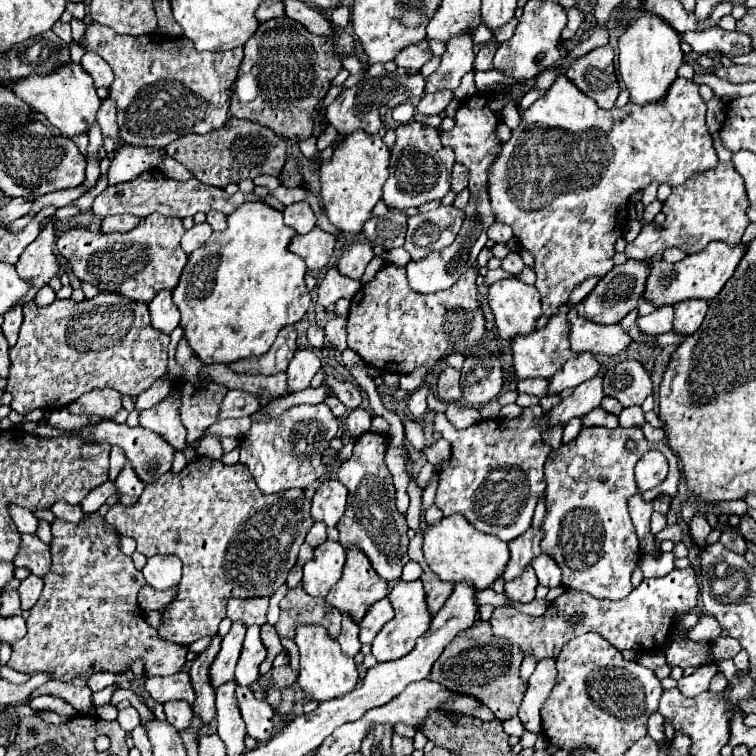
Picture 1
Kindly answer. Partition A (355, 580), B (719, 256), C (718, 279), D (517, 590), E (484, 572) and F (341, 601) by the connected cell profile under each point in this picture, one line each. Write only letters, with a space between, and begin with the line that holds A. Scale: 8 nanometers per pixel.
A F
B C
D
E

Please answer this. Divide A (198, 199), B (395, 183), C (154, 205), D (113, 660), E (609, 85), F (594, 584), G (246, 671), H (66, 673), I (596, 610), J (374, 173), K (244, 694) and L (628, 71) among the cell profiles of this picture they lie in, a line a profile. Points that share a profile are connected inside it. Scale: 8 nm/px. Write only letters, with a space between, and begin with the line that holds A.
A C
B
D H
E
F
G
I
J
K
L

